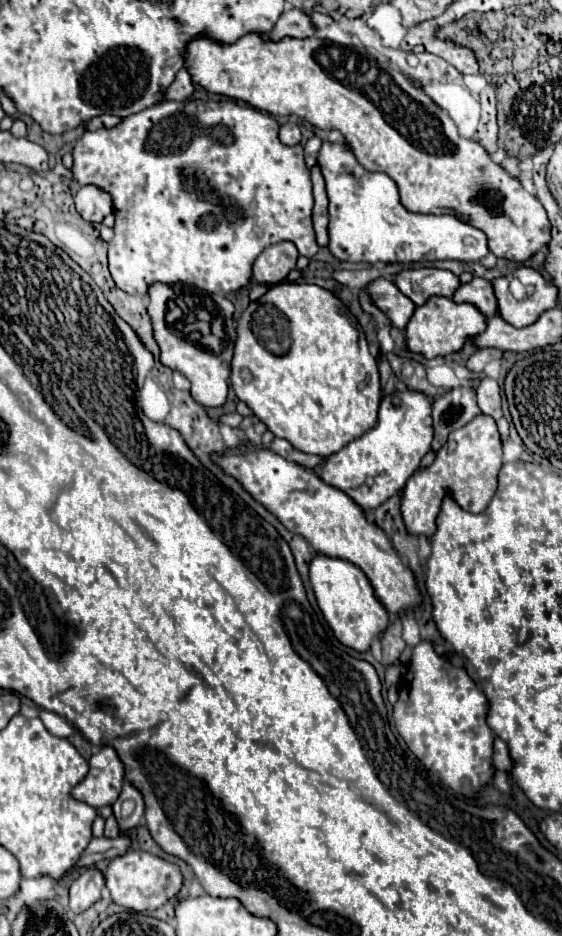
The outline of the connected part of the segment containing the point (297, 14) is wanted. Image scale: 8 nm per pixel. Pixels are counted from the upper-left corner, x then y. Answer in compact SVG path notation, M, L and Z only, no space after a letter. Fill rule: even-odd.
M293 8L293 10L285 12L285 14L277 20L277 24L275 24L275 28L271 30L269 38L271 38L271 40L279 40L279 38L283 38L283 36L309 38L309 36L313 36L313 34L315 34L315 26L313 26L309 14L303 12L303 10L299 10L299 8Z

